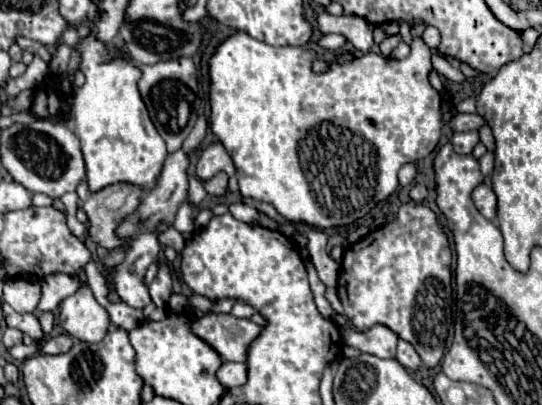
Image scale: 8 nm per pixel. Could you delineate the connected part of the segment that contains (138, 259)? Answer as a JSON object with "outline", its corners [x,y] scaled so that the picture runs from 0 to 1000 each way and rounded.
{"outline":[[[292,573],[262,578],[240,602],[240,617],[229,647],[214,662],[210,706],[218,731],[236,756],[262,765],[269,751],[277,751],[277,726],[266,696],[266,677],[269,677],[269,662],[292,642],[292,627],[295,627]]]}

